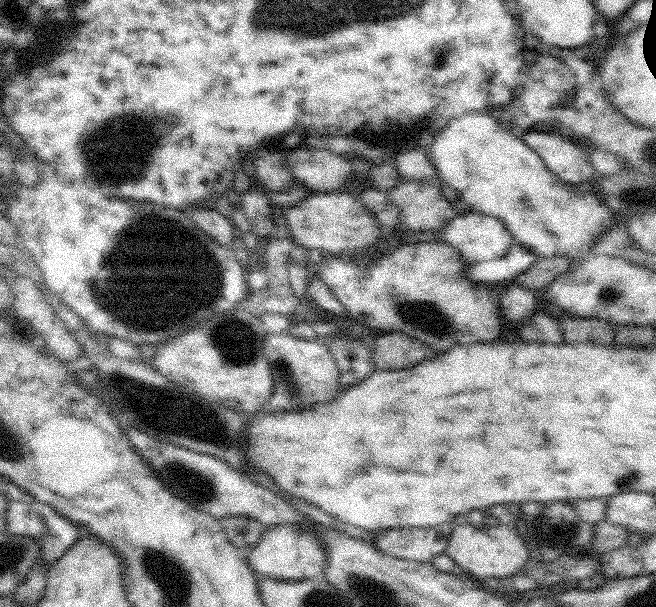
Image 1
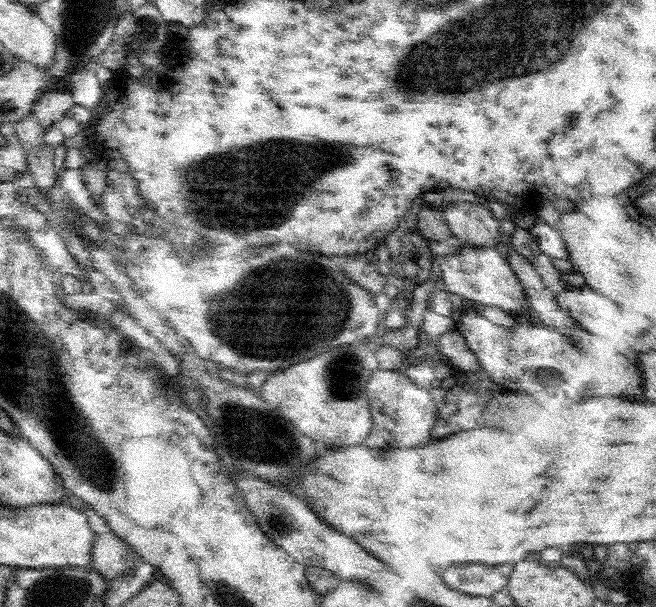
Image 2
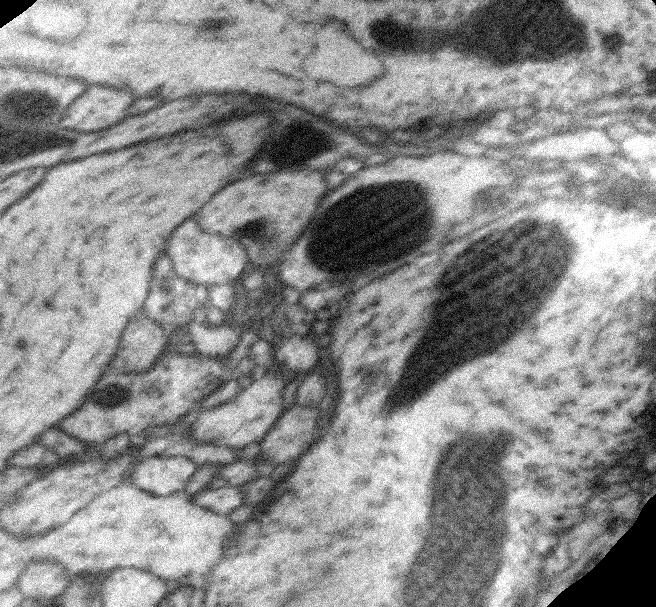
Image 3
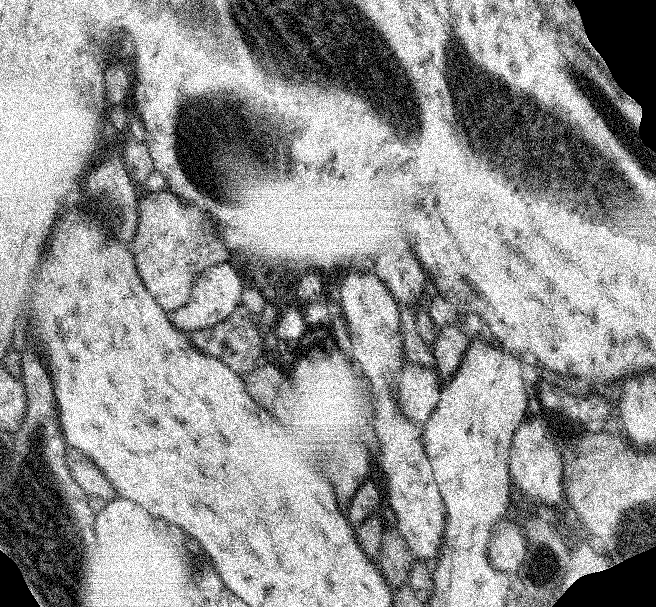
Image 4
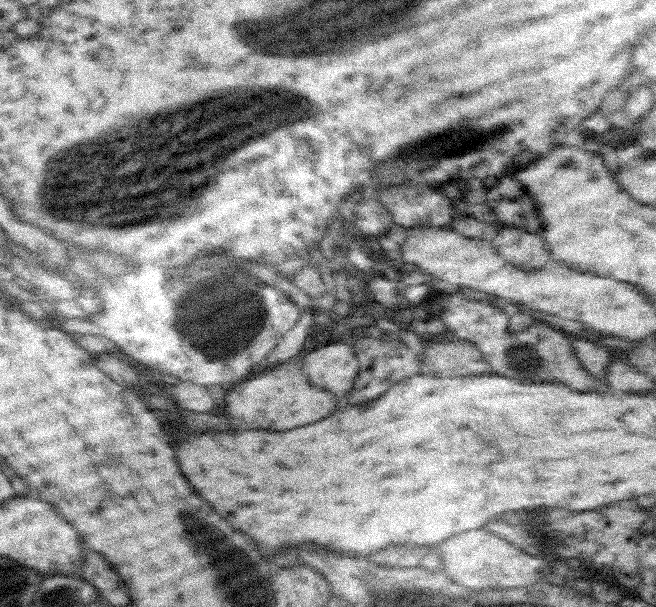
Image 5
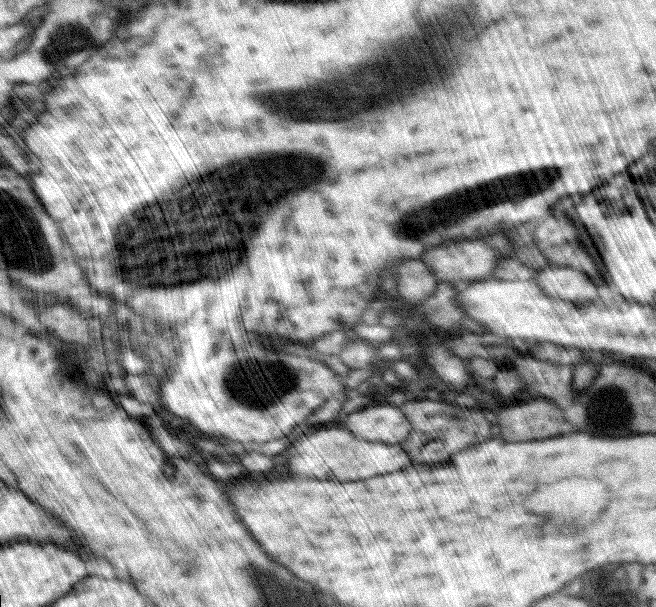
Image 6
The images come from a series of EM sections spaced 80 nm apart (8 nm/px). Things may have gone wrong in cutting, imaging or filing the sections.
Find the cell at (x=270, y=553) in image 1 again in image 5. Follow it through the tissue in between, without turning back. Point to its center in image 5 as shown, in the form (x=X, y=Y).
(x=299, y=593)

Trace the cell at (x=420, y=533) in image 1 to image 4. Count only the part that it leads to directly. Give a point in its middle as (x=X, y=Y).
(x=85, y=475)

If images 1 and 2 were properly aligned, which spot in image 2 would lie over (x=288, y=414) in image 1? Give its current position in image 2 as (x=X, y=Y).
(x=375, y=458)

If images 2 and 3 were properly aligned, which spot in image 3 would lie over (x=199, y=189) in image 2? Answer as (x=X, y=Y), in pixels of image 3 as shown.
(x=533, y=257)

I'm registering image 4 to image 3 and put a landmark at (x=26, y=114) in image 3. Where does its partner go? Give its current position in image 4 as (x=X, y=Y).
(x=0, y=461)

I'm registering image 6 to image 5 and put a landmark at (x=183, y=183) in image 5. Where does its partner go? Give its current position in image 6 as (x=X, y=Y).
(x=231, y=241)

